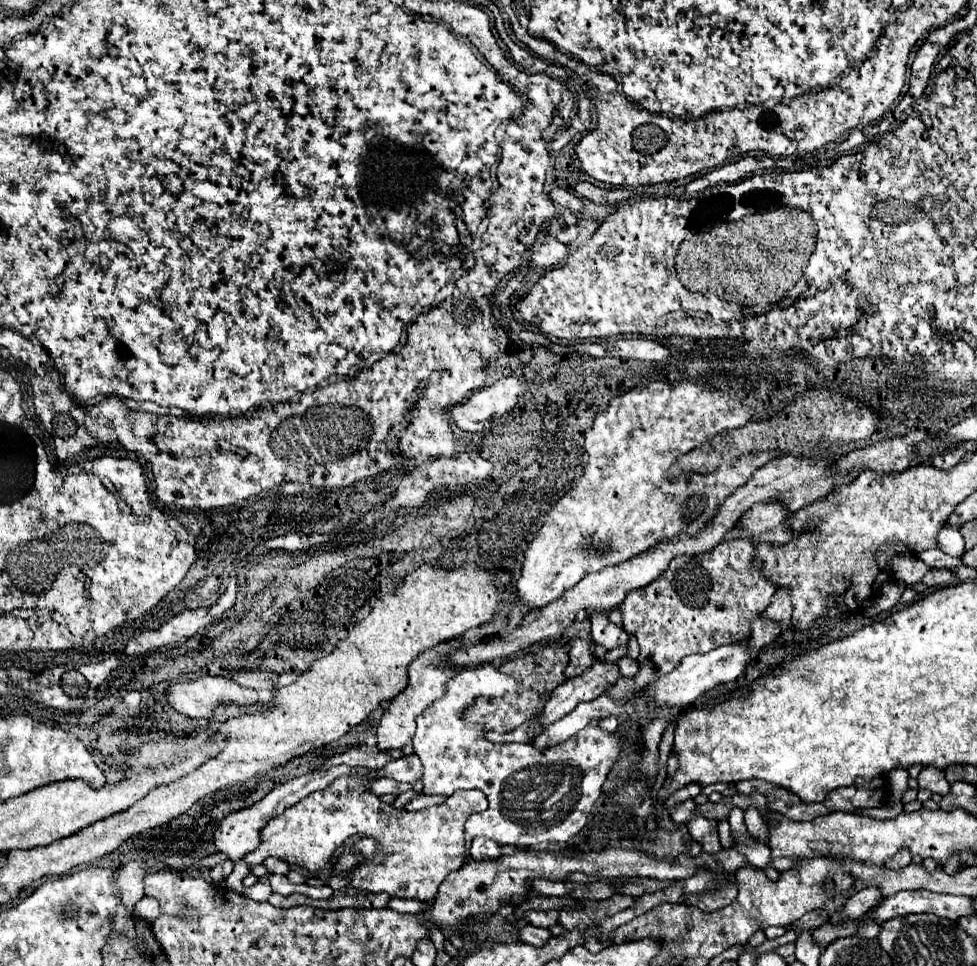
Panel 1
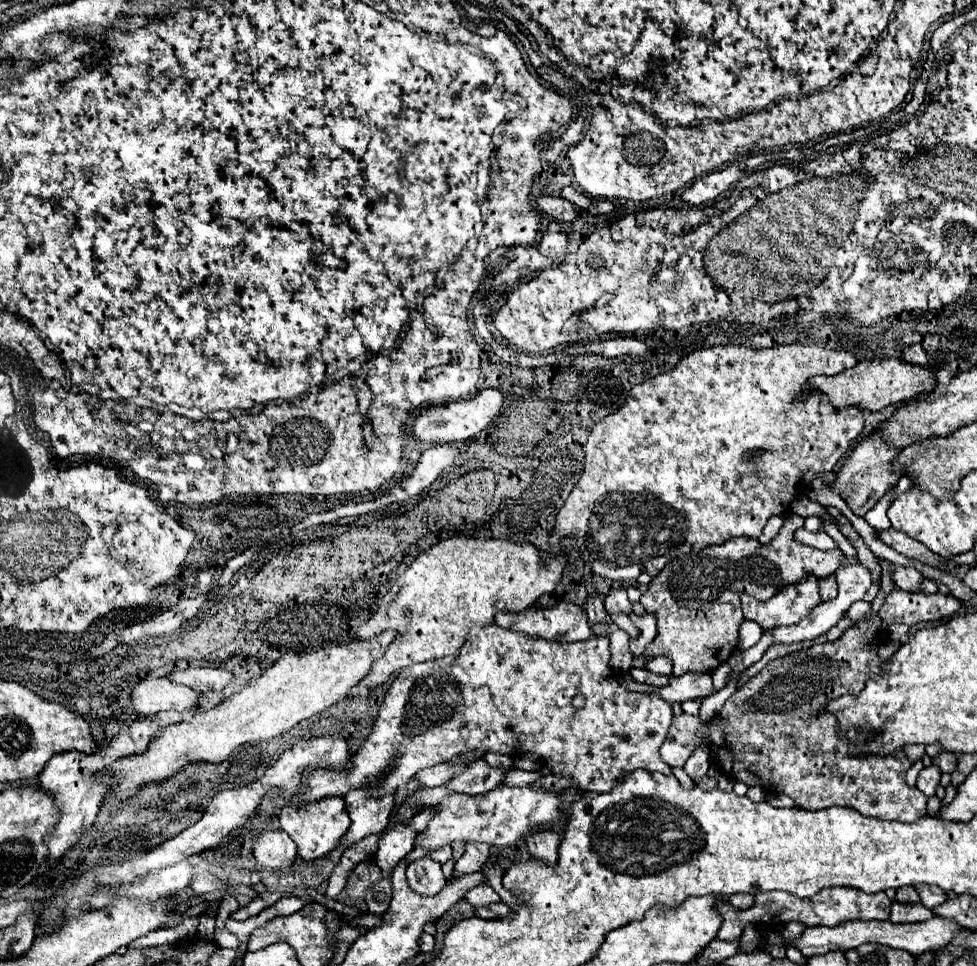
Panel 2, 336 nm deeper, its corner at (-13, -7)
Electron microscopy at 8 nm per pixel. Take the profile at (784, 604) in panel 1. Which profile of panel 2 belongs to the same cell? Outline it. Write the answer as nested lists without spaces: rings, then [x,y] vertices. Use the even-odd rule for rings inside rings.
[[[827,576],[819,582],[819,592],[821,592],[821,600],[831,600],[837,596],[837,580],[835,576]]]

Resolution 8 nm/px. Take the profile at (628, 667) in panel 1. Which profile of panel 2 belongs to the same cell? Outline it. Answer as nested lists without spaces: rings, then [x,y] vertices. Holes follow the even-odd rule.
[[[657,656],[647,664],[647,670],[651,670],[653,674],[665,674],[669,676],[673,670],[673,662],[667,656]]]

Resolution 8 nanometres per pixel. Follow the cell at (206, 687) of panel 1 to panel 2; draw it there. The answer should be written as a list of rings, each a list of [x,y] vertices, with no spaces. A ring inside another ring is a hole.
[[[145,678],[131,692],[131,706],[139,716],[149,716],[149,714],[155,714],[161,710],[183,712],[183,710],[197,706],[197,702],[199,702],[197,692],[193,692],[191,688],[185,688],[181,684],[173,684],[169,678]]]

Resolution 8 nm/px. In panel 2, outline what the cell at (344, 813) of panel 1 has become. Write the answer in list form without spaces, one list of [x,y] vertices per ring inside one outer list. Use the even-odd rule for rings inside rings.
[[[331,796],[331,798],[319,800],[317,804],[309,804],[309,806],[301,806],[301,808],[293,808],[293,806],[281,808],[279,822],[281,822],[281,828],[297,844],[299,856],[303,860],[315,860],[315,858],[325,856],[327,852],[331,852],[339,844],[339,838],[349,830],[351,820],[349,820],[349,814],[345,812],[343,798]]]

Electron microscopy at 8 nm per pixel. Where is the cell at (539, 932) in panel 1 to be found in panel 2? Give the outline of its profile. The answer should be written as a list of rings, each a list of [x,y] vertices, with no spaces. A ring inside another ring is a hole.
[[[497,902],[497,904],[489,904],[489,906],[479,906],[479,908],[475,908],[475,914],[477,914],[479,918],[487,918],[487,920],[503,918],[503,916],[507,916],[509,912],[511,912],[511,908],[509,908],[509,906],[505,906],[505,904],[501,904],[501,902]]]

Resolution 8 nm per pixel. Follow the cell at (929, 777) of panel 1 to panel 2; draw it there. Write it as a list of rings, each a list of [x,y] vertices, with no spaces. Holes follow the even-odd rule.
[[[927,766],[919,772],[917,776],[917,788],[925,794],[925,796],[933,796],[935,788],[939,786],[939,778],[941,778],[941,770],[937,766]]]

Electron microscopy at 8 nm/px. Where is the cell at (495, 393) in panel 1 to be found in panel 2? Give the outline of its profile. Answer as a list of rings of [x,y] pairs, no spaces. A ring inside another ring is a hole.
[[[485,388],[471,400],[457,400],[457,402],[447,402],[447,404],[425,408],[419,416],[413,418],[411,434],[419,442],[427,442],[427,444],[465,442],[477,436],[481,430],[485,430],[491,424],[491,420],[501,412],[501,406],[503,406],[503,394],[497,388]]]

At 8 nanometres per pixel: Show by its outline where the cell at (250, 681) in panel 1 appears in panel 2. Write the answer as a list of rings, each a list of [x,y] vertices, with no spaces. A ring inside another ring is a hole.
[[[187,668],[181,672],[171,672],[169,680],[175,684],[189,686],[195,692],[211,692],[223,690],[227,684],[231,684],[233,674],[221,668]]]

